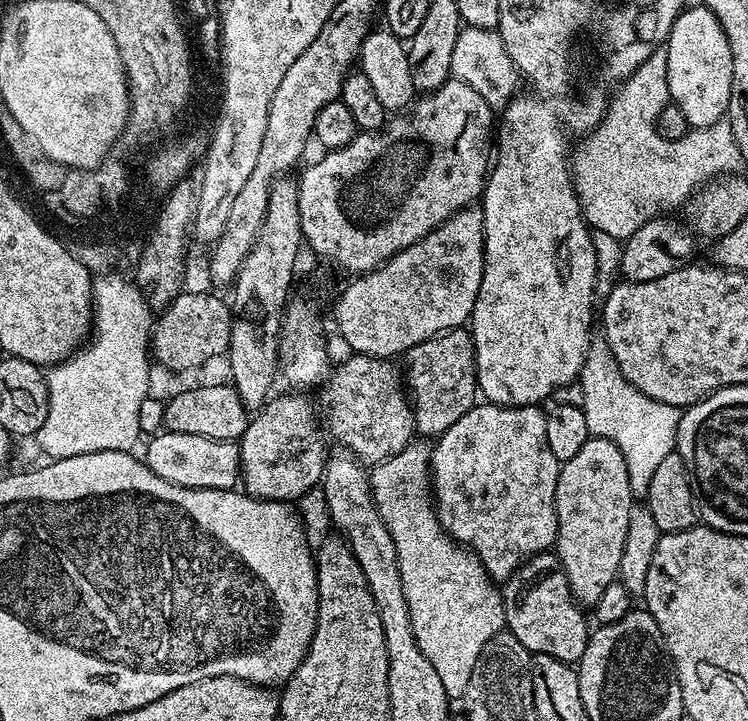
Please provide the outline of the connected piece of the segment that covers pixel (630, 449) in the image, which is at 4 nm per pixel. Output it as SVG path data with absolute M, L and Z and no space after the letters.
M603 338L593 339L588 347L586 362L578 377L579 388L589 433L614 442L614 446L622 450L633 497L647 497L656 468L666 459L666 454L676 451L681 409L658 402L630 386Z

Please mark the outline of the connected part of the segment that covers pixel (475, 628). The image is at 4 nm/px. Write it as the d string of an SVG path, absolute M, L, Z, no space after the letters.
M416 438L398 454L375 465L370 472L371 491L378 514L382 514L382 522L386 522L386 530L390 530L390 538L394 538L394 550L398 550L398 570L402 570L402 588L406 593L406 606L410 606L410 624L414 630L414 638L418 638L418 647L422 650L422 654L426 654L426 659L430 661L430 666L434 666L438 679L442 681L442 686L446 690L448 697L460 698L463 697L466 686L470 686L470 674L474 674L478 654L482 654L486 642L490 642L490 638L494 638L494 634L505 631L504 598L497 581L493 580L491 574L484 569L483 562L476 557L475 552L469 550L465 545L456 543L448 535L448 531L443 528L440 524L440 519L436 516L434 493L432 491L431 449L431 445L425 439Z

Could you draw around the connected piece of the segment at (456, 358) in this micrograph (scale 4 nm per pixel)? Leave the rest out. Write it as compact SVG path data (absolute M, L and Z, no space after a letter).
M467 327L451 328L441 336L418 342L408 352L403 353L402 375L410 393L412 417L416 423L416 432L424 438L438 438L462 414L466 414L478 403L476 386L476 359L474 341Z

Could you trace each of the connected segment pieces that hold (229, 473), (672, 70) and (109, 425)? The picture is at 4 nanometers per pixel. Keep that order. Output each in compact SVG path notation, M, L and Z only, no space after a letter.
M161 430L151 437L146 463L158 478L174 482L174 486L202 490L235 489L240 479L240 446L234 440L201 438L199 434L178 434Z
M703 6L685 7L670 30L666 47L668 95L671 103L686 114L689 126L705 128L725 119L732 93L732 55L730 42L715 14Z
M100 274L95 277L92 286L92 326L86 343L77 348L71 356L68 356L61 364L51 365L47 369L48 377L48 409L46 410L46 422L42 422L40 429L36 431L35 443L40 443L42 451L52 460L65 460L78 454L90 454L91 452L105 452L106 450L118 450L119 452L132 452L135 444L142 439L142 433L138 426L138 409L142 402L150 394L148 388L148 364L150 365L150 345L152 342L152 325L154 323L153 309L149 308L148 300L140 293L140 288L131 279L117 274Z

